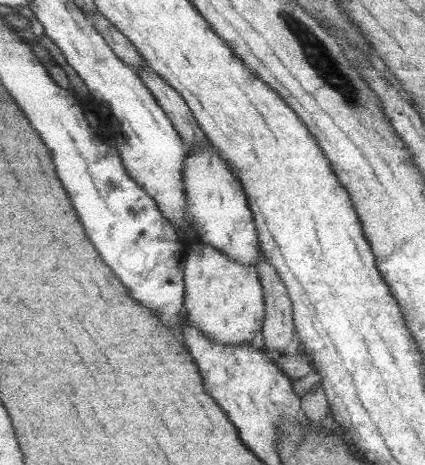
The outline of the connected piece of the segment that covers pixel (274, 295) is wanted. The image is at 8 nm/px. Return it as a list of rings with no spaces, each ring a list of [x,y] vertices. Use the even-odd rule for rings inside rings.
[[[264,253],[257,268],[266,298],[266,322],[262,332],[264,346],[268,351],[274,350],[283,354],[293,343],[296,333],[292,299],[286,284]]]

